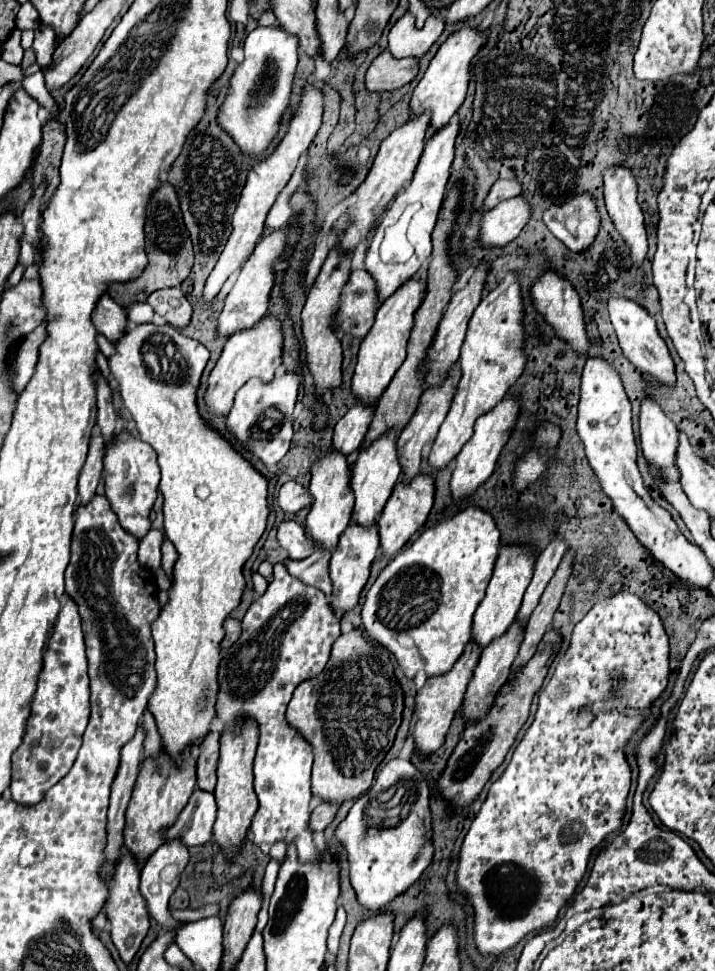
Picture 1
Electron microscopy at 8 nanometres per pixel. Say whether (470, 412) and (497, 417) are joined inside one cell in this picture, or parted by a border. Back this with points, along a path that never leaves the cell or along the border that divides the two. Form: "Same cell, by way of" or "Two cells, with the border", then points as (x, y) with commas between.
Two cells, with the border (453, 464), (459, 451), (463, 449), (465, 443), (473, 436), (477, 419), (491, 411), (499, 401), (503, 400), (506, 394), (510, 393)

